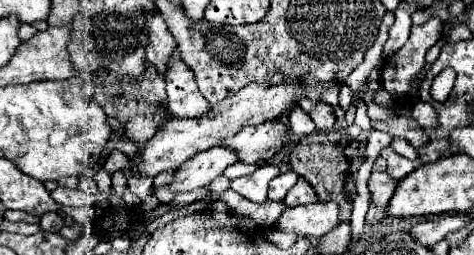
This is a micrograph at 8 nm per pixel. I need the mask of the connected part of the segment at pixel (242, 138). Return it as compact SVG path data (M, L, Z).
M271 119L261 125L247 125L229 141L221 141L223 147L233 147L243 163L257 163L271 159L287 143L289 127L281 119Z

